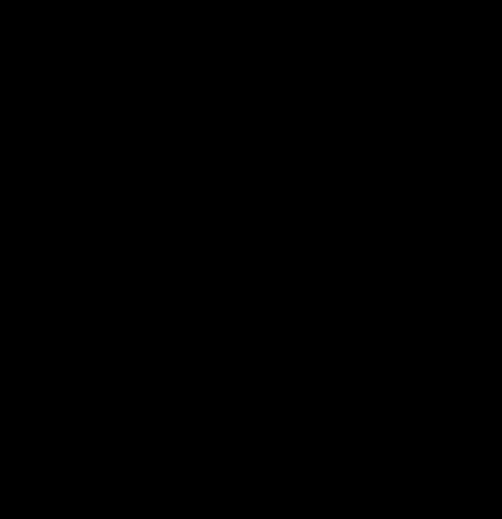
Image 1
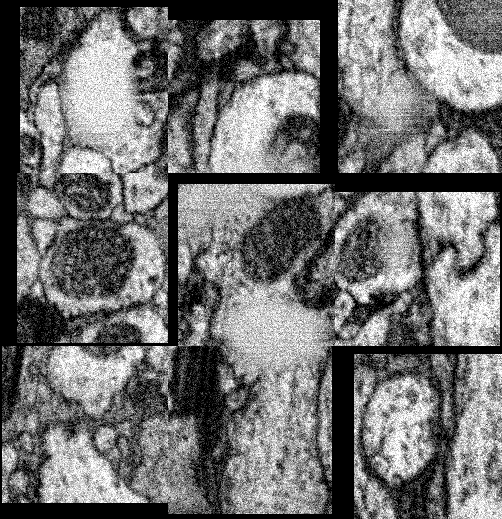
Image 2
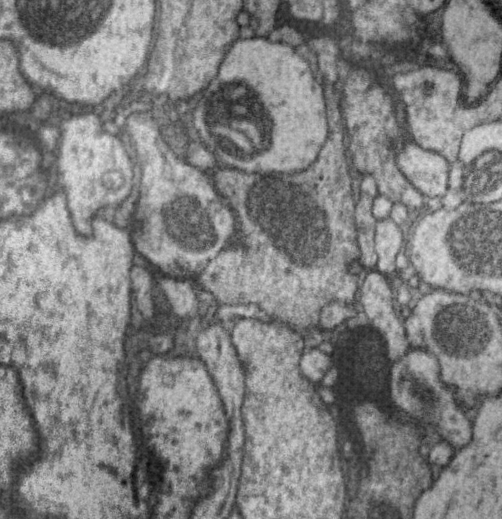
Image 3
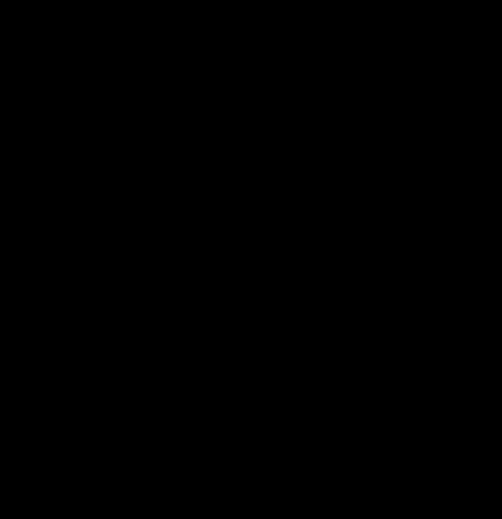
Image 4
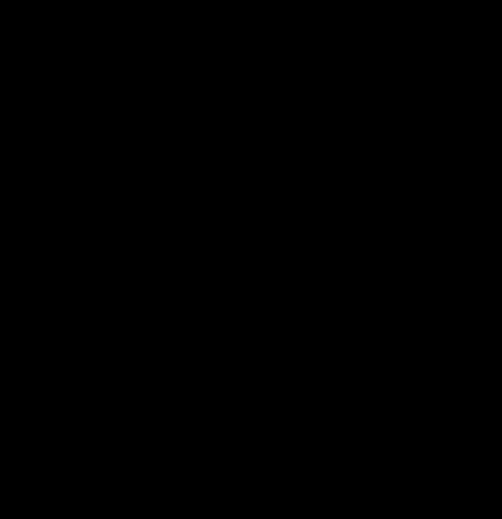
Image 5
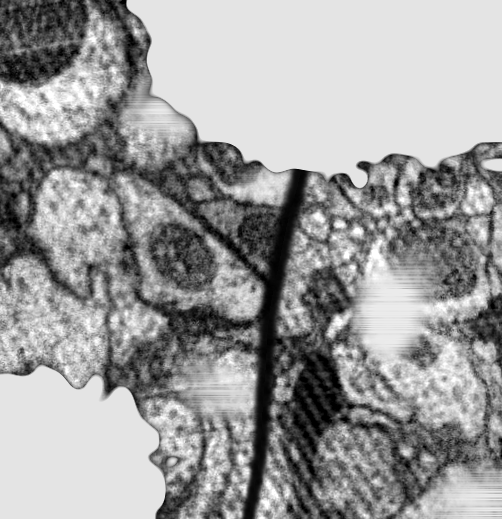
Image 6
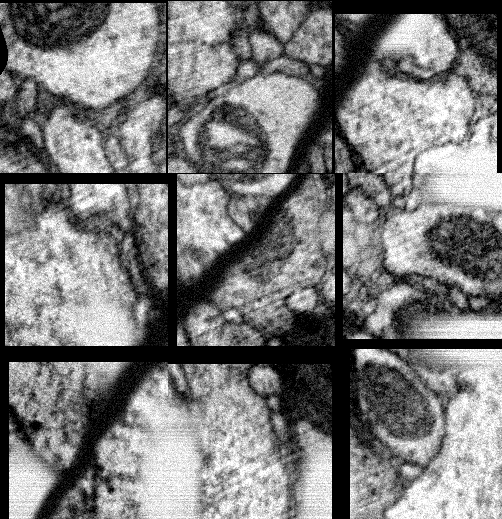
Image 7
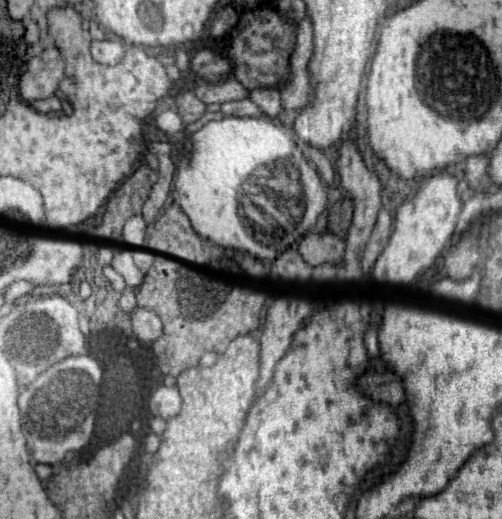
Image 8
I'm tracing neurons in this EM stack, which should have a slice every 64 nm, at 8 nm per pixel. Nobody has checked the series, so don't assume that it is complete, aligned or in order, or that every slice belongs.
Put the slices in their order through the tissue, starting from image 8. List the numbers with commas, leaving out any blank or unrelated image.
8, 7, 3, 2, 6

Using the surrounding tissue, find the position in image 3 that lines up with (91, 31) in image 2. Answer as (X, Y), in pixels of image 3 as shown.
(477, 3)

